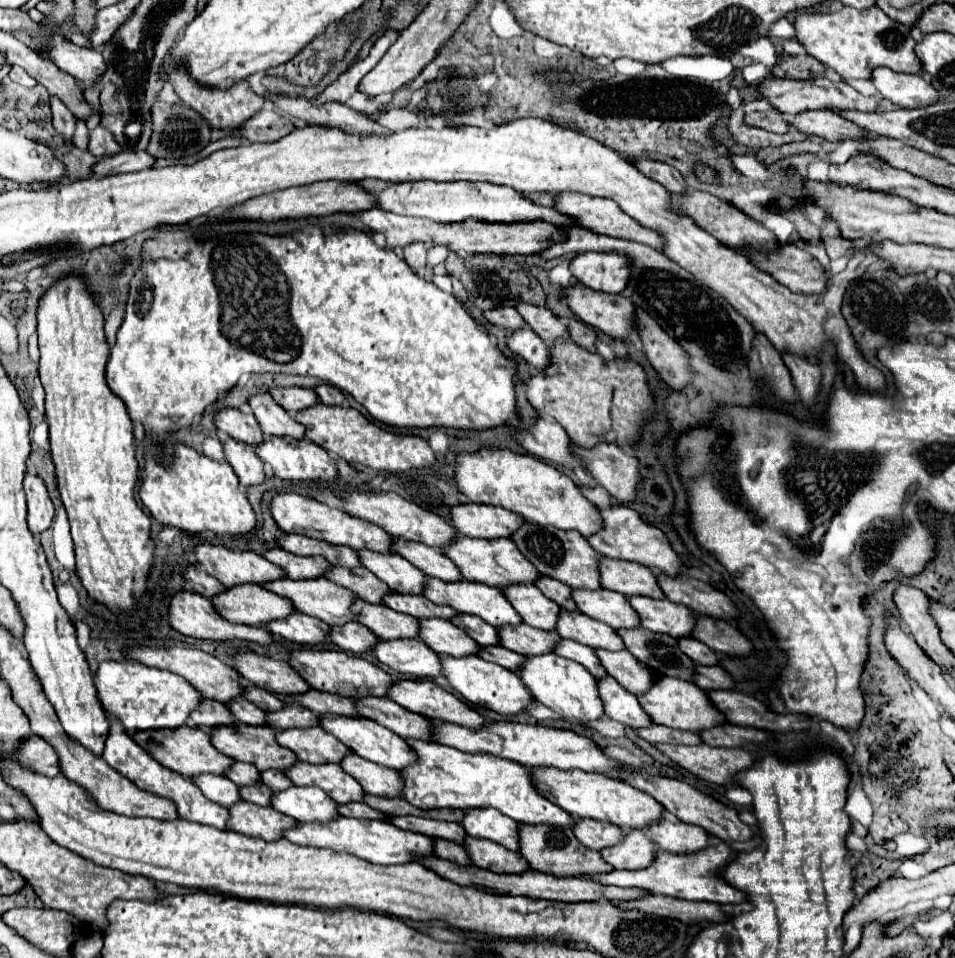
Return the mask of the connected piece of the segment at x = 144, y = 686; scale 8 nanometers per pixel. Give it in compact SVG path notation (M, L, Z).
M102 662L94 676L98 698L108 714L122 720L128 732L150 728L178 728L200 708L202 694L182 676L134 662Z

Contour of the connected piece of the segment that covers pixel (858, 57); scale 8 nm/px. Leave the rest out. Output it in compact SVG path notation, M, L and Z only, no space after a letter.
M844 6L830 14L798 14L794 28L798 42L808 54L836 70L842 78L870 80L872 70L878 66L886 66L894 72L924 74L922 62L914 52L916 40L910 36L910 28L886 16L880 8L856 10Z

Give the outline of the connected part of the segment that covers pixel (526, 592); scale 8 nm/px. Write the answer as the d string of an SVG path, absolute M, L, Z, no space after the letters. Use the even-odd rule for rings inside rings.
M508 586L504 590L524 624L538 630L556 630L560 606L548 600L536 586Z

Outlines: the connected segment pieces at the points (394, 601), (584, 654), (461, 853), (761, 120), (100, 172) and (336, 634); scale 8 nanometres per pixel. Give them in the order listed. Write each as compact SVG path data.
M392 594L388 596L388 600L384 600L384 604L396 612L414 616L414 618L442 618L442 620L452 620L458 612L454 608L448 606L436 606L432 604L428 598L424 596L400 596L400 594Z
M562 640L560 646L556 646L556 654L558 656L564 656L564 658L570 658L570 660L574 660L578 664L582 664L598 680L602 680L602 678L608 676L606 668L600 664L600 658L596 656L596 650L592 650L588 646L582 646L582 644L574 642L574 640Z
M436 840L436 856L442 860L450 860L454 864L460 864L460 866L464 866L464 864L472 866L472 860L470 860L466 848L460 844L448 842L448 840Z
M768 110L768 112L752 112L752 114L746 114L746 122L750 126L758 126L758 128L764 128L768 132L776 132L776 134L784 134L784 132L790 132L790 122L786 120L786 116L778 110Z
M120 152L116 156L102 158L100 162L96 162L92 166L92 176L104 178L104 176L110 176L110 174L136 172L136 170L150 168L152 162L154 162L154 158L148 156L148 152Z
M360 622L348 624L348 626L344 626L344 628L332 628L330 638L332 638L332 642L338 644L342 650L352 652L352 654L374 652L376 644L380 642L380 638L378 638L370 628L366 628L366 626L360 624Z

